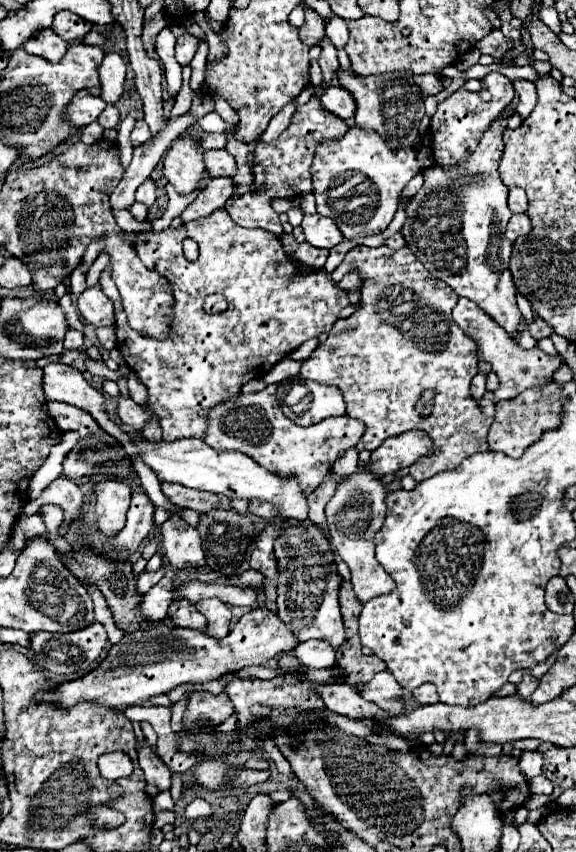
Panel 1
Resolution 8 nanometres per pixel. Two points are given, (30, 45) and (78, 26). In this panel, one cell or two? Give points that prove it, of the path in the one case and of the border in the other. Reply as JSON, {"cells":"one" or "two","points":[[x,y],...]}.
{"cells":"two","points":[[51,27],[52,30],[54,30],[54,32],[56,32],[56,34],[60,36],[60,38],[63,38],[66,42],[69,42]]}

